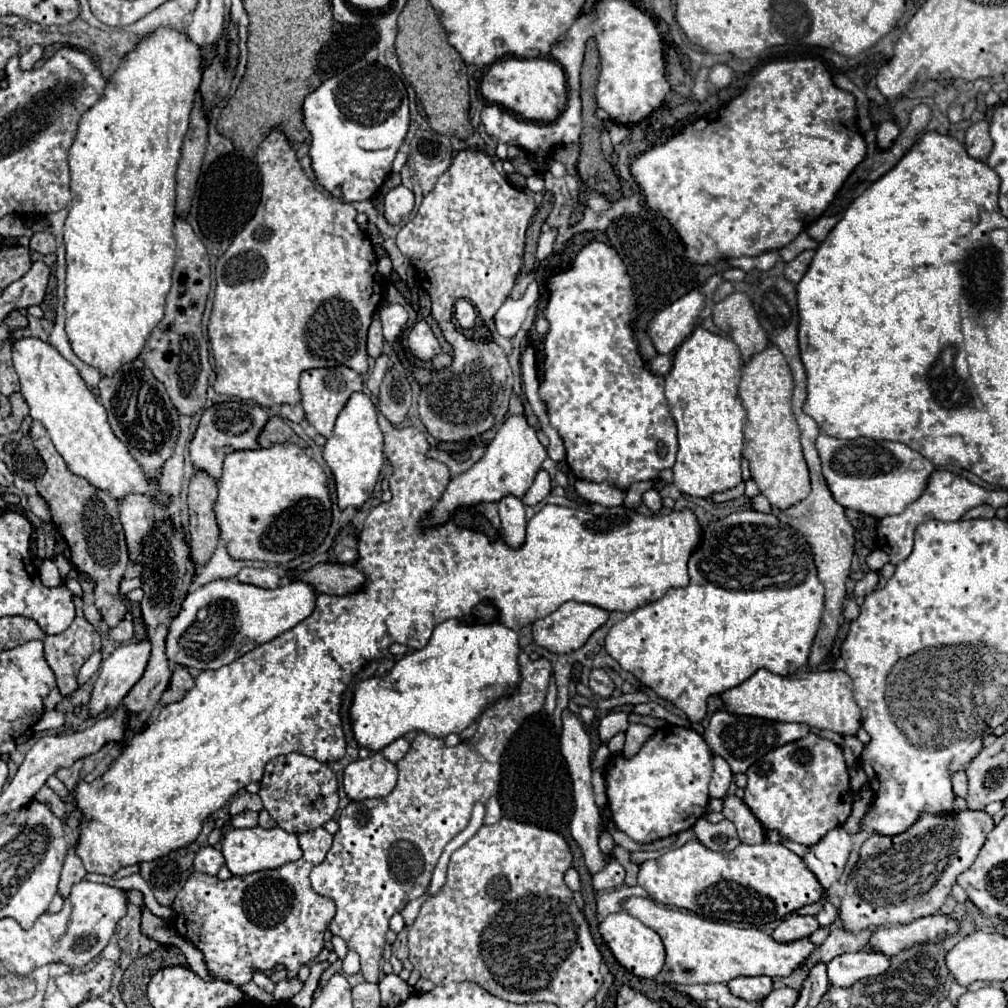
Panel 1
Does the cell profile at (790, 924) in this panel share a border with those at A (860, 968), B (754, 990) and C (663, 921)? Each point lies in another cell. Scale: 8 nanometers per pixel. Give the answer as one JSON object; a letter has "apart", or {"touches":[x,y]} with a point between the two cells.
{"A":"apart","B":"apart","C":{"touches":[788,941]}}

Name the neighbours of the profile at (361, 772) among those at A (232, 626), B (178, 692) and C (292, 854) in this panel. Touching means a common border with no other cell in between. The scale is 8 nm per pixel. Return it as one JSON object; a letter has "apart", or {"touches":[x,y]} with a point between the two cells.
{"A":"apart","B":"apart","C":"apart"}

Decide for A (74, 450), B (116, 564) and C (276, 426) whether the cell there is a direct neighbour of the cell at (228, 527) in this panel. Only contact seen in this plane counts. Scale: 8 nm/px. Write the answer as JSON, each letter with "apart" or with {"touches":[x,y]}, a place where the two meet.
{"A":"apart","B":"apart","C":{"touches":[283,442]}}

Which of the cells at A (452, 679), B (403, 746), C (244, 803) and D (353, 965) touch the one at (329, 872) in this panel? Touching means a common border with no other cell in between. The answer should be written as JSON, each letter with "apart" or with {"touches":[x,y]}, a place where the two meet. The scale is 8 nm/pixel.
{"A":{"touches":[509,692]},"B":{"touches":[407,750]},"C":"apart","D":{"touches":[358,956]}}

